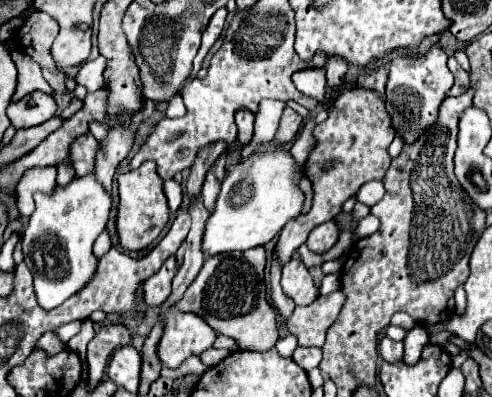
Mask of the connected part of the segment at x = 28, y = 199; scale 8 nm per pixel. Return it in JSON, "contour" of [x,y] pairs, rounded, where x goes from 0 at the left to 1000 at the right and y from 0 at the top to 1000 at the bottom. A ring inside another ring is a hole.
{"contour":[[[65,423],[33,469],[37,484],[37,529],[49,544],[69,534],[69,484],[106,489],[114,474],[114,423]]]}

